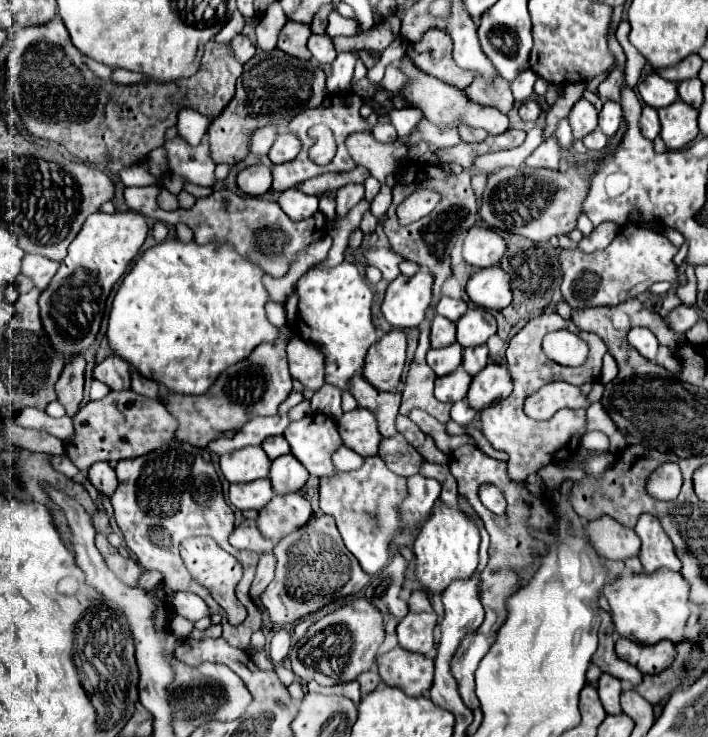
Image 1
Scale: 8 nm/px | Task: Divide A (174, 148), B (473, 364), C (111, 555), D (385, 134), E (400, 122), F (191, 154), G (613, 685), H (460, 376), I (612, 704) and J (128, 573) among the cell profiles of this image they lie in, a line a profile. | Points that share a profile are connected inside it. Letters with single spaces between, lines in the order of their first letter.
A F
B
C J
D
E
G I
H

